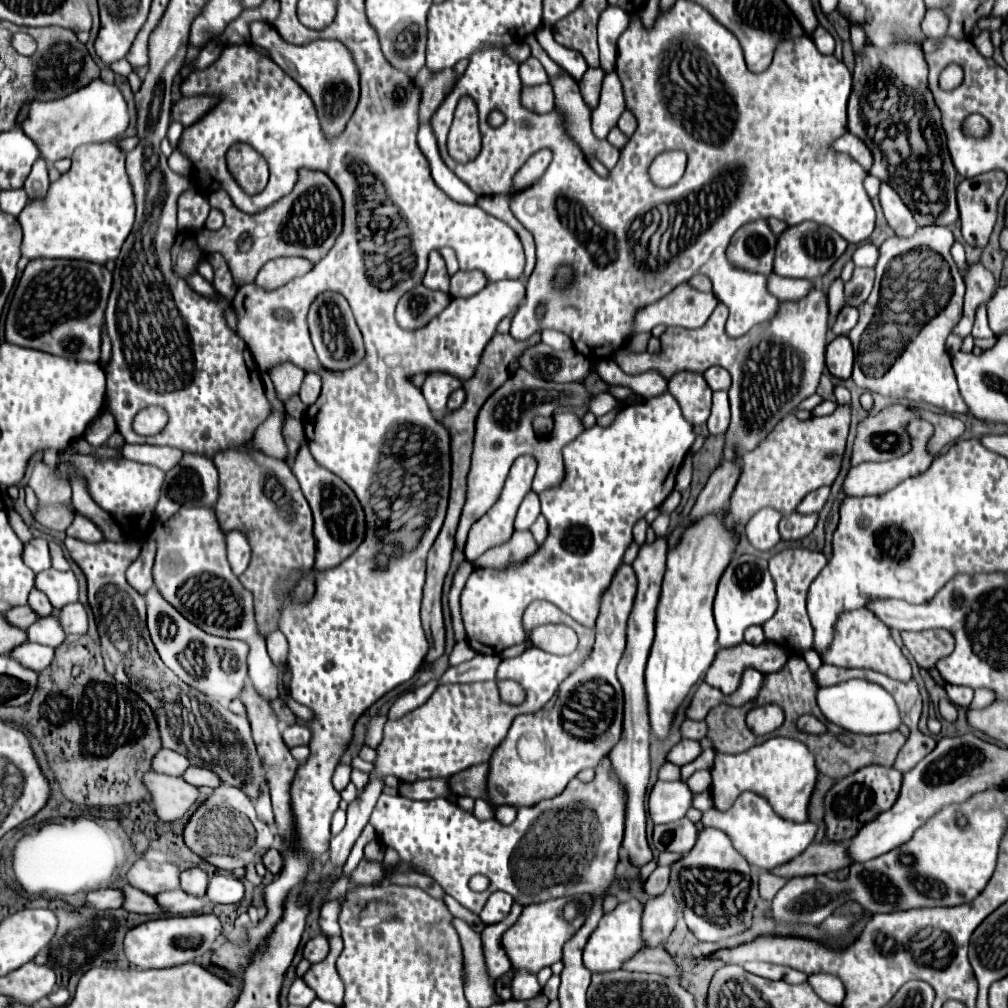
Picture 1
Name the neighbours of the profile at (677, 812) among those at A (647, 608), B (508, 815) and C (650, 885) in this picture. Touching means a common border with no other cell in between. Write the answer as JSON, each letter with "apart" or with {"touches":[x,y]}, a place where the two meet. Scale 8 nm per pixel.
{"A":{"touches":[645,806]},"B":"apart","C":"apart"}

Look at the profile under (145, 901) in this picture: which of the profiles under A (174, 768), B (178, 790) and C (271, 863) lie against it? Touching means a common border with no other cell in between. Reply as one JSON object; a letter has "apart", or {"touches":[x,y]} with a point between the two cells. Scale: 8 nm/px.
{"A":"apart","B":"apart","C":"apart"}

